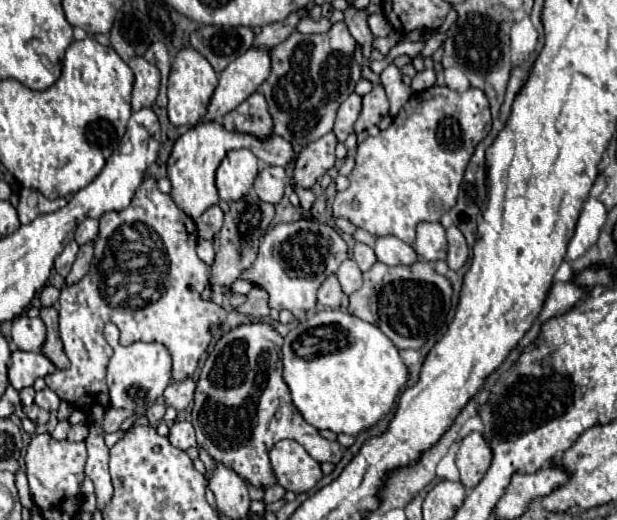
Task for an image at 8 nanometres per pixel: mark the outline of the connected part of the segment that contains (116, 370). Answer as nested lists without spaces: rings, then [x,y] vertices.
[[[113,323],[105,325],[104,336],[114,350],[113,357],[109,361],[109,369],[107,369],[111,407],[137,411],[153,403],[157,397],[161,397],[165,387],[171,381],[171,355],[167,347],[161,343],[143,343],[143,341],[131,343],[126,347],[121,346],[118,341],[118,328]]]

